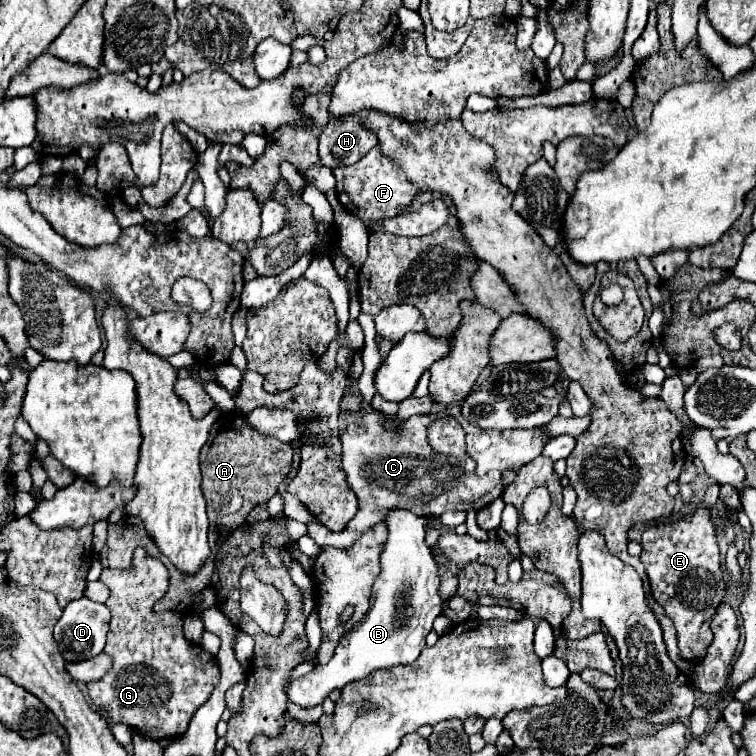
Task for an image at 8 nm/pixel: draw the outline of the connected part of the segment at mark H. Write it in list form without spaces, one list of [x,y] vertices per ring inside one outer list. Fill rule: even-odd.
[[[354,116],[342,120],[332,120],[322,132],[320,140],[320,160],[322,164],[336,168],[340,164],[354,164],[366,152],[378,144],[378,136]]]

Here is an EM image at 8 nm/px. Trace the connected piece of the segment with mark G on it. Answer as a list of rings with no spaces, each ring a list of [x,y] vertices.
[[[142,546],[134,552],[132,568],[102,570],[100,580],[112,592],[106,602],[112,620],[104,652],[112,656],[114,668],[102,680],[88,684],[92,702],[98,708],[108,708],[112,722],[128,724],[152,740],[182,736],[194,712],[208,702],[220,680],[216,658],[184,638],[182,616],[152,610],[168,590],[168,578],[166,566],[158,558],[148,556]]]

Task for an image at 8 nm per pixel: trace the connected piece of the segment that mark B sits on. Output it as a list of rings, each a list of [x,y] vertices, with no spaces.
[[[394,510],[388,514],[386,524],[388,542],[382,552],[382,572],[378,582],[374,582],[368,614],[342,636],[340,652],[334,654],[328,664],[318,664],[314,672],[290,682],[286,692],[290,702],[304,708],[322,704],[332,690],[342,690],[346,684],[358,682],[376,670],[412,664],[426,646],[424,640],[432,630],[434,620],[442,614],[438,566],[424,542],[428,520],[410,510]]]

